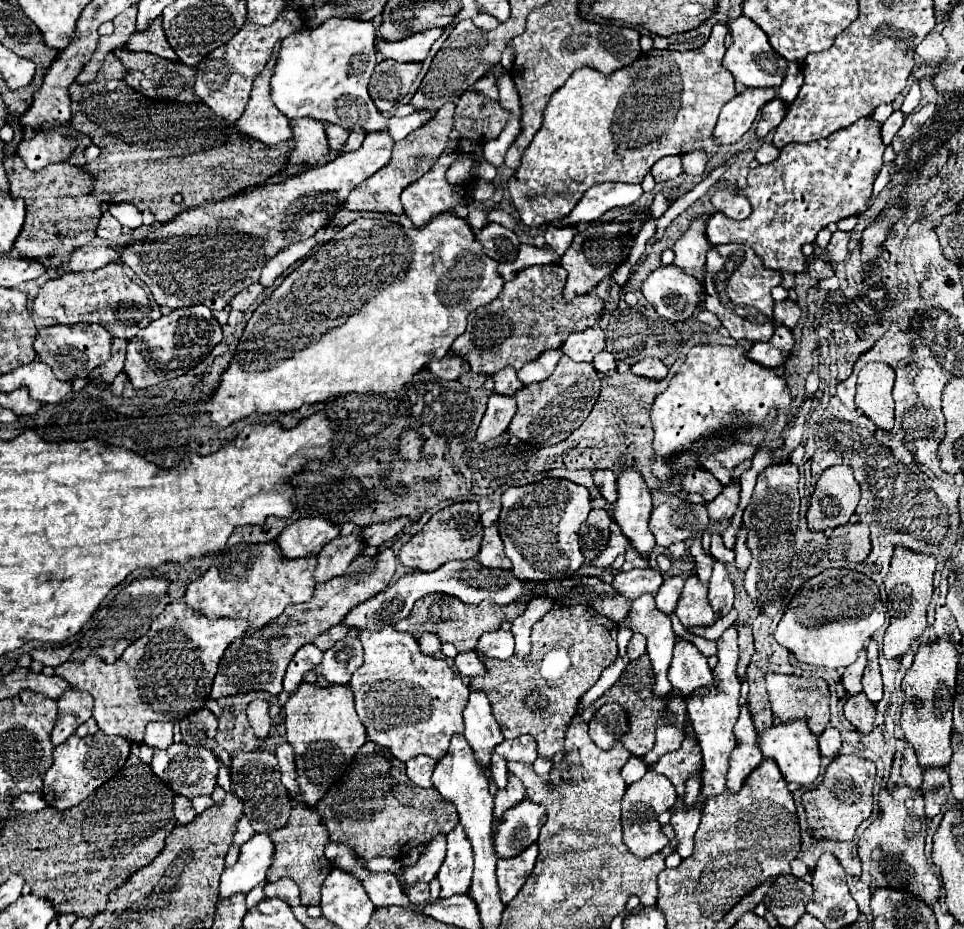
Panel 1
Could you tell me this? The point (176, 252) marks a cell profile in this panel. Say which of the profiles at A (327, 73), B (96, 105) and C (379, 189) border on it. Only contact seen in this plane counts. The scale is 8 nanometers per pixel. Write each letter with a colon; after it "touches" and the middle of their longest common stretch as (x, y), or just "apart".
A: touches (383, 130)
B: touches (211, 200)
C: touches (370, 175)

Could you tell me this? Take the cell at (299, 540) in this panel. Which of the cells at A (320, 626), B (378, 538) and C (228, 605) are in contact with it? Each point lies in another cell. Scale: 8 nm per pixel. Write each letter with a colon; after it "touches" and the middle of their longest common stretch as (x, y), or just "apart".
A: apart
B: apart
C: touches (291, 558)

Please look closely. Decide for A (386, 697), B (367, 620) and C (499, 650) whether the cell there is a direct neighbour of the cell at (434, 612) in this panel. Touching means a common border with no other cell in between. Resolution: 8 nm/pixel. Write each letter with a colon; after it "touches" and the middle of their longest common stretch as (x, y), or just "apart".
A: touches (406, 632)
B: touches (461, 601)
C: touches (482, 635)

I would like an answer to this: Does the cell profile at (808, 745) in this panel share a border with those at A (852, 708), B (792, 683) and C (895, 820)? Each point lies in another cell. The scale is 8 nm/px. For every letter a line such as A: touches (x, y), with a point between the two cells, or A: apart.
A: apart
B: touches (799, 719)
C: apart

